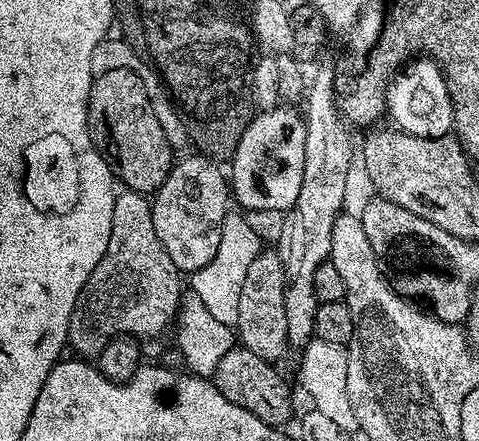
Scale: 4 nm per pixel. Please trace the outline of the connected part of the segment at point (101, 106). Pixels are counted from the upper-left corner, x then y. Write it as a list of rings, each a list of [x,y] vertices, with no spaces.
[[[111,69],[109,73],[93,76],[86,120],[94,147],[110,164],[110,171],[123,188],[138,191],[147,197],[164,185],[176,162],[175,148],[170,146],[160,121],[148,101],[144,81],[128,69]]]

